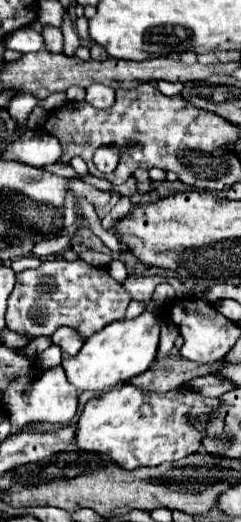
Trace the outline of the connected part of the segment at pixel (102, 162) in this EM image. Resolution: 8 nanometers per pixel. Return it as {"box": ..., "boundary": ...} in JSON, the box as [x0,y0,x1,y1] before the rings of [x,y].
{"box":[93,147,121,173],"boundary":[[[101,147],[93,155],[93,163],[101,173],[113,173],[119,159],[121,159],[121,153],[113,147]]]}

